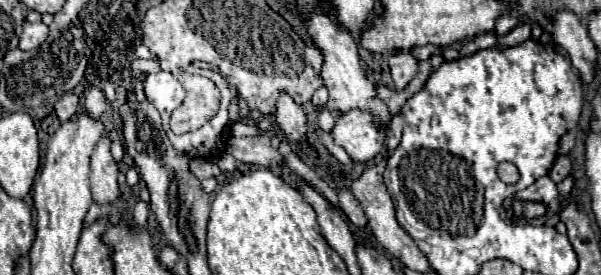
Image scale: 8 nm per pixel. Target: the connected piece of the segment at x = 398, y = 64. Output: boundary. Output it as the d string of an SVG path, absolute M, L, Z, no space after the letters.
M400 50L400 52L388 56L388 64L392 70L392 80L396 84L396 90L402 92L408 86L408 82L414 78L418 60L410 54L410 50Z

